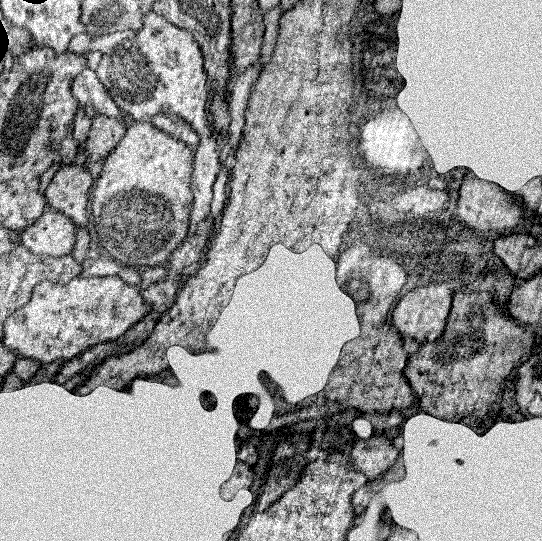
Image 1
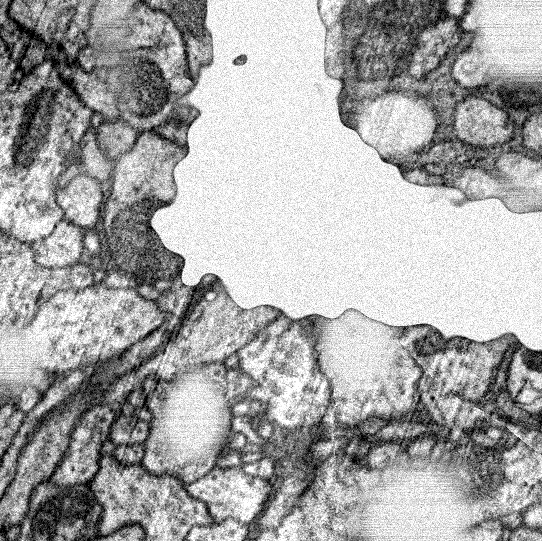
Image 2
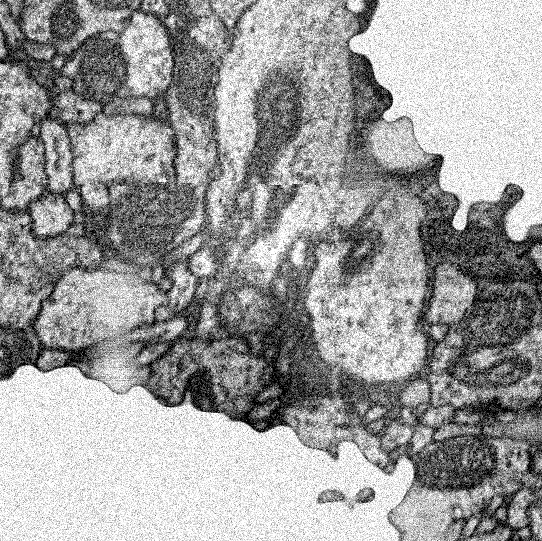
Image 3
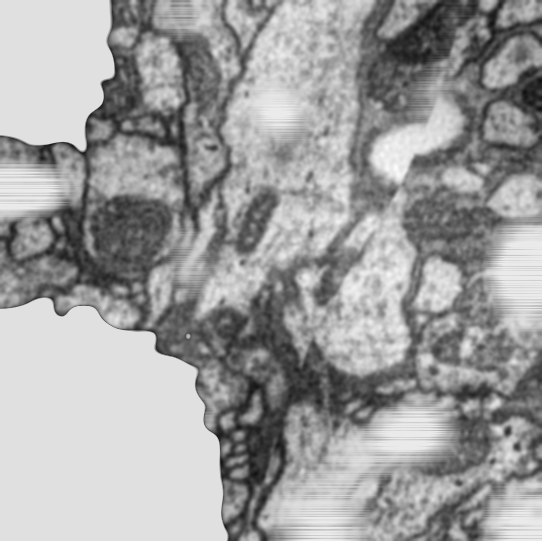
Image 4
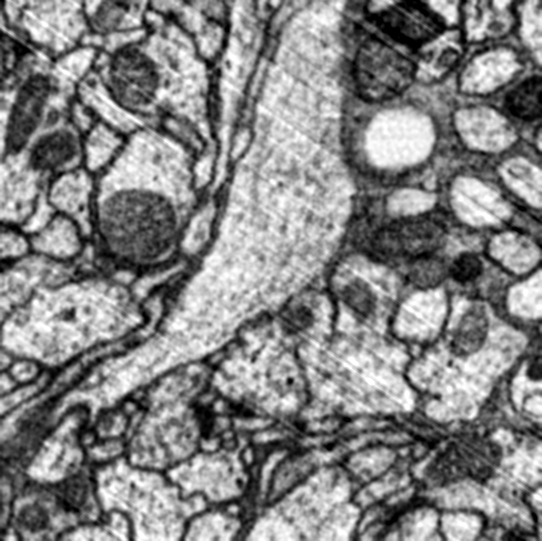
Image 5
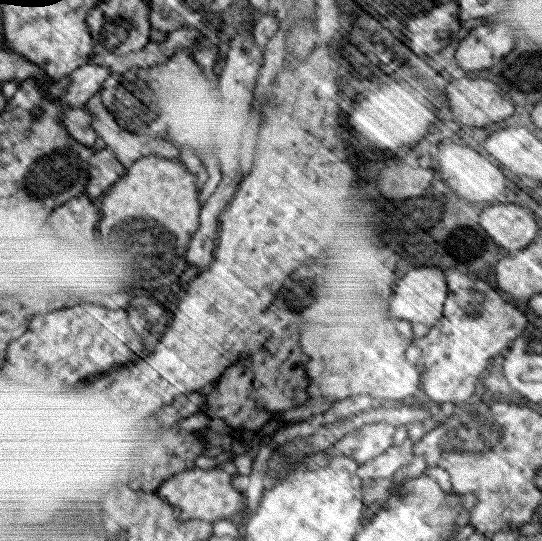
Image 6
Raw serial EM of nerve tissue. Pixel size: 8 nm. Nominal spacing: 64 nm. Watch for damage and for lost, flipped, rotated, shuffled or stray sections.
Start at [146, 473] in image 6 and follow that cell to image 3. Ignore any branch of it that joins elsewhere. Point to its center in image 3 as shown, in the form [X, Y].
[211, 385]

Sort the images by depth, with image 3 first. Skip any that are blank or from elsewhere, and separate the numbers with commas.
3, 4, 2, 1, 5, 6

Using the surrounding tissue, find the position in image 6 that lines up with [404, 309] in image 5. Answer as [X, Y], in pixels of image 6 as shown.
[404, 286]

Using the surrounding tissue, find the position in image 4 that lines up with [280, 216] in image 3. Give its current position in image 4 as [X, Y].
[256, 232]

